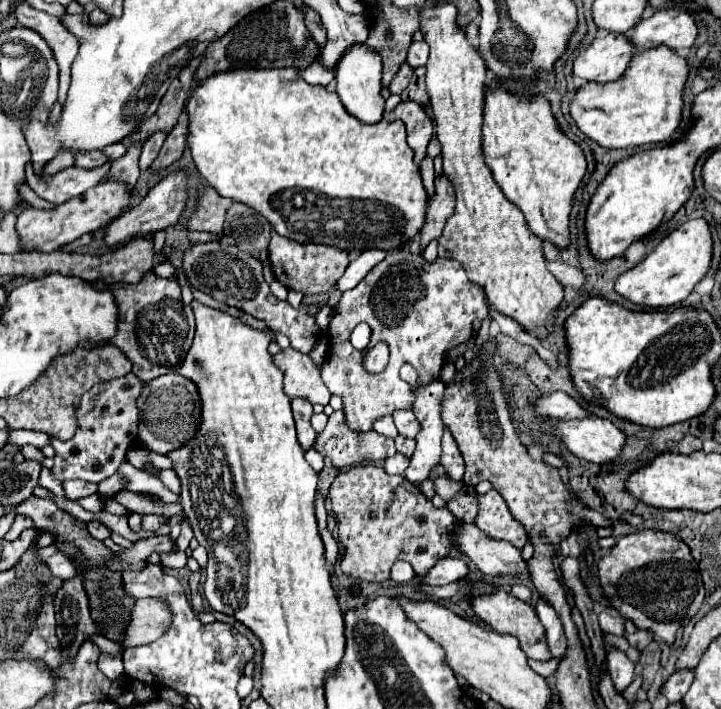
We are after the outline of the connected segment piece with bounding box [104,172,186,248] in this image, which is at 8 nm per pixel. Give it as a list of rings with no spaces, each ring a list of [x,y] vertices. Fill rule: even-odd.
[[[174,172],[166,178],[162,178],[150,192],[148,196],[134,208],[124,210],[106,230],[104,230],[104,244],[108,248],[118,248],[126,242],[130,242],[136,234],[144,234],[144,232],[156,232],[156,230],[164,230],[168,226],[174,226],[180,218],[180,214],[184,212],[184,204],[186,204],[186,174],[182,172]]]

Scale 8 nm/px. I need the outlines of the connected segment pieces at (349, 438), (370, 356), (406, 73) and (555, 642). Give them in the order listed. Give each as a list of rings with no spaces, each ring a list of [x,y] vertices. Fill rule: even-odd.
[[[334,412],[314,444],[314,450],[330,458],[334,466],[356,466],[360,462],[384,460],[396,454],[392,438],[386,438],[374,430],[350,432],[346,428],[348,426],[344,422],[344,414]]]
[[[376,344],[372,350],[366,352],[366,358],[364,358],[364,366],[368,372],[372,374],[378,374],[382,368],[386,368],[386,362],[389,360],[389,350],[386,348],[386,344]]]
[[[402,64],[400,72],[396,74],[396,78],[394,78],[394,80],[390,82],[390,86],[388,86],[390,94],[402,94],[402,90],[408,86],[410,78],[412,78],[412,68],[410,68],[408,64]]]
[[[538,600],[536,612],[538,612],[540,622],[546,628],[546,640],[548,640],[552,656],[554,658],[562,658],[564,652],[566,652],[566,636],[564,636],[562,622],[560,622],[558,614],[554,612],[554,608],[546,600]]]

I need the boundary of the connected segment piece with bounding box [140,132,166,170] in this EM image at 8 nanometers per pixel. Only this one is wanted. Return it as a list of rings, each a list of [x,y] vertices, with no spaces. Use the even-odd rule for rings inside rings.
[[[156,132],[144,142],[144,148],[142,148],[142,154],[140,154],[140,170],[146,170],[146,168],[152,166],[152,162],[158,156],[164,140],[166,140],[166,134],[164,132]]]

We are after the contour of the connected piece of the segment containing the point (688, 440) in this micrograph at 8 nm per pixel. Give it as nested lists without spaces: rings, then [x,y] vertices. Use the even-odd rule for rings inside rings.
[[[686,434],[686,438],[682,438],[682,442],[678,444],[680,454],[692,454],[696,450],[702,450],[702,440],[694,438],[692,434]]]

